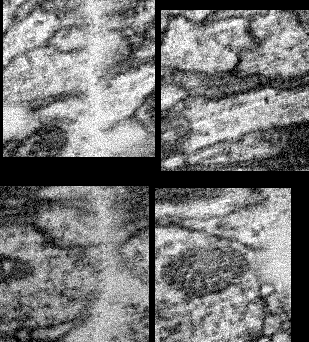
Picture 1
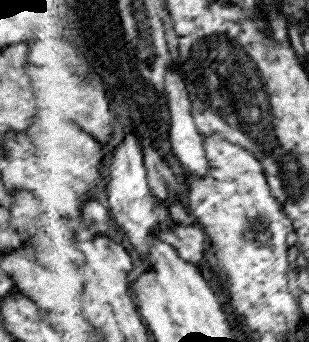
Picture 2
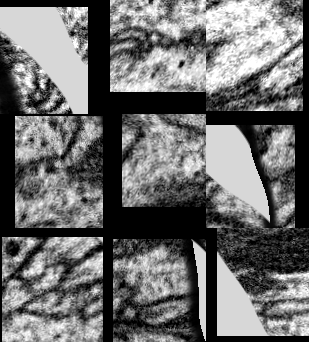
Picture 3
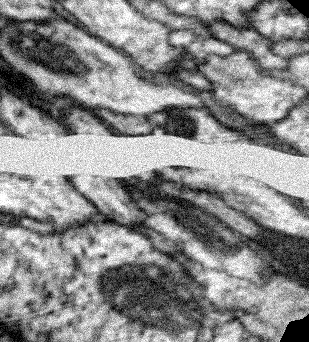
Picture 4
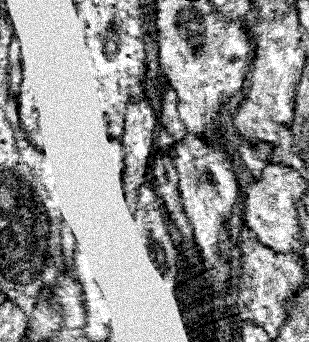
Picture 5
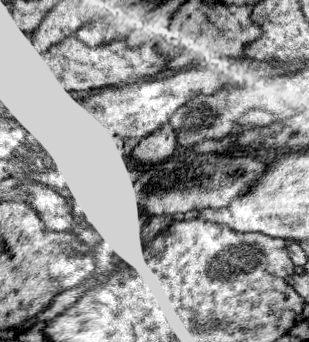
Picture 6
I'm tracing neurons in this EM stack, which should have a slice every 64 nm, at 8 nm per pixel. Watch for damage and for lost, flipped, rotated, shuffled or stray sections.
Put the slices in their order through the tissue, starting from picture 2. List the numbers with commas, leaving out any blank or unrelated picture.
2, 3, 5, 4, 1, 6

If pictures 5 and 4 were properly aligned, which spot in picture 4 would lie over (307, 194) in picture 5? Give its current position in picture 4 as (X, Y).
(242, 58)

